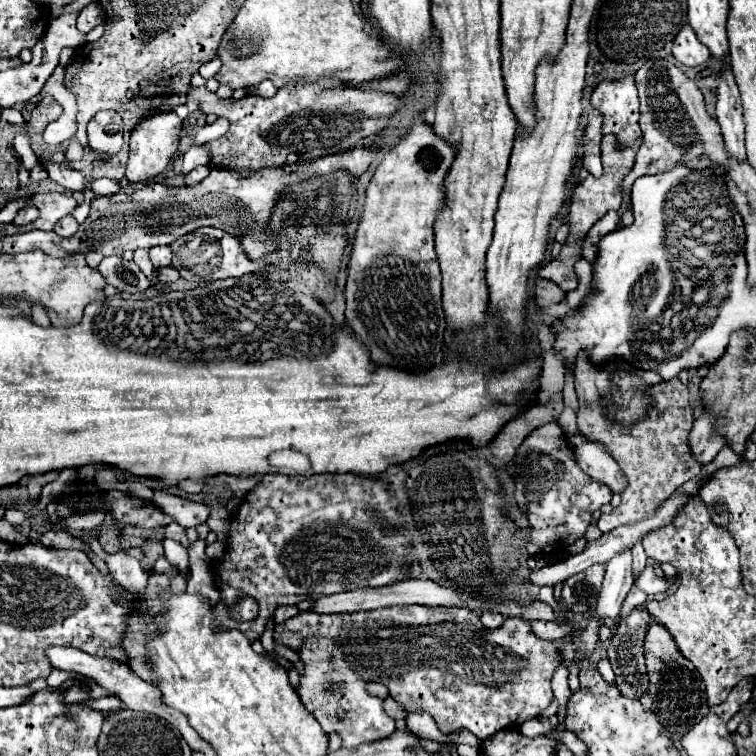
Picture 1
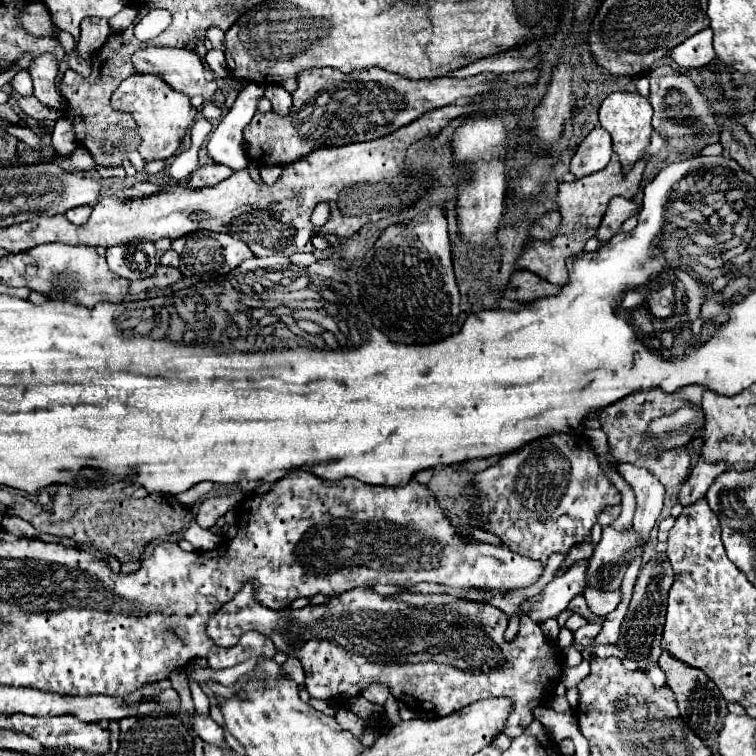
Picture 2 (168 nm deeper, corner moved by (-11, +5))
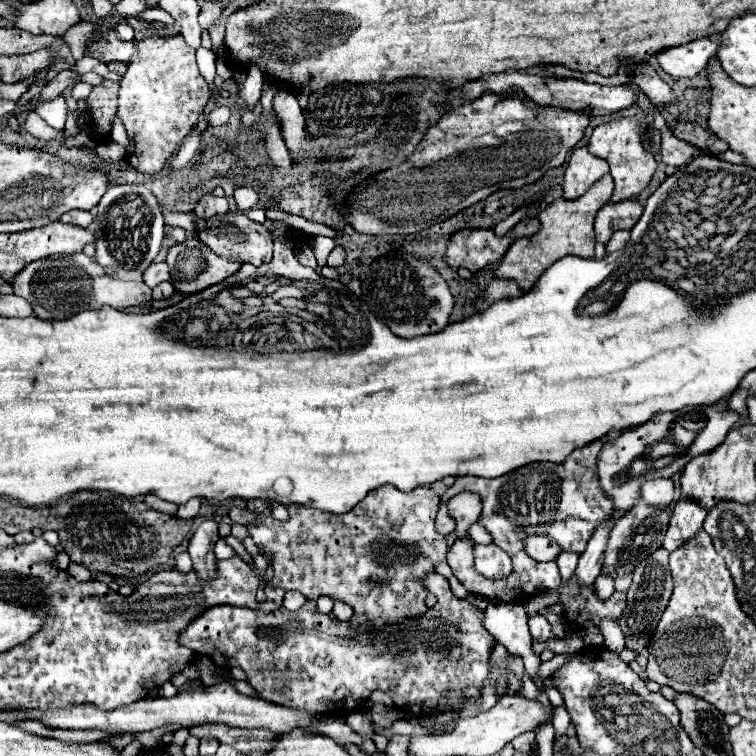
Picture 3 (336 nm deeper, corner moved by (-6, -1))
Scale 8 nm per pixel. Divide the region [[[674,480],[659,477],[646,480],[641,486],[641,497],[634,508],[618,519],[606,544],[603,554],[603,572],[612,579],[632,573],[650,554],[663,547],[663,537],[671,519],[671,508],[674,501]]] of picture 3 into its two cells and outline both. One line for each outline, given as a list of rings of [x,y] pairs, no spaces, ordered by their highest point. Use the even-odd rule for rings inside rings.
[[[651,478],[650,480],[646,480],[645,484],[642,484],[641,497],[646,502],[653,504],[655,508],[664,509],[673,504],[674,486],[672,478]]]
[[[640,497],[634,508],[618,519],[606,544],[603,554],[603,572],[612,579],[632,573],[650,554],[663,547],[663,537],[671,519],[671,508],[655,508],[653,504]]]

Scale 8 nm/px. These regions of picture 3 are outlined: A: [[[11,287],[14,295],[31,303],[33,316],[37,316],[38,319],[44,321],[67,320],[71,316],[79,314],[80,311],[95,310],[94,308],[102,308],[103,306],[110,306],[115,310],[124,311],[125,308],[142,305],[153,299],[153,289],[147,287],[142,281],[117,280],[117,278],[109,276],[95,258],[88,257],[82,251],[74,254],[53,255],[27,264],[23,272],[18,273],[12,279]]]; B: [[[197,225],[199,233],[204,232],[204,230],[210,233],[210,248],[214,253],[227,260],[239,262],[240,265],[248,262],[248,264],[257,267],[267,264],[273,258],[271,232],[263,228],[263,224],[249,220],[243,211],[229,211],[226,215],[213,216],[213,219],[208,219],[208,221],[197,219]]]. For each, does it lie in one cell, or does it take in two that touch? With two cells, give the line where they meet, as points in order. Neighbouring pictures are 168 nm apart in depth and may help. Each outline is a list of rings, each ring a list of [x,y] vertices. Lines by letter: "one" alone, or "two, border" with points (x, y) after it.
A: one
B: one

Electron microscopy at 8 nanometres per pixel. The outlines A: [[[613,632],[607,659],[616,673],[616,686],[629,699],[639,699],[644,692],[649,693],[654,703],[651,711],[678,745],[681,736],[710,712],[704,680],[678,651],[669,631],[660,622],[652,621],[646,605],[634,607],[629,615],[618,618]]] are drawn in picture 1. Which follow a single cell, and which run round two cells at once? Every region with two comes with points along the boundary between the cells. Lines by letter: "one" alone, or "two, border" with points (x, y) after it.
A: two, border (651, 620), (647, 626), (643, 643), (644, 664), (648, 679), (647, 691)

